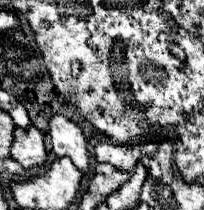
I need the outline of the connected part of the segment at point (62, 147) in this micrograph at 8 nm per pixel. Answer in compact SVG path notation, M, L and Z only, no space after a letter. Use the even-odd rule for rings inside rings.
M54 114L48 122L52 150L56 156L68 156L80 172L88 172L88 150L82 130L66 116Z

